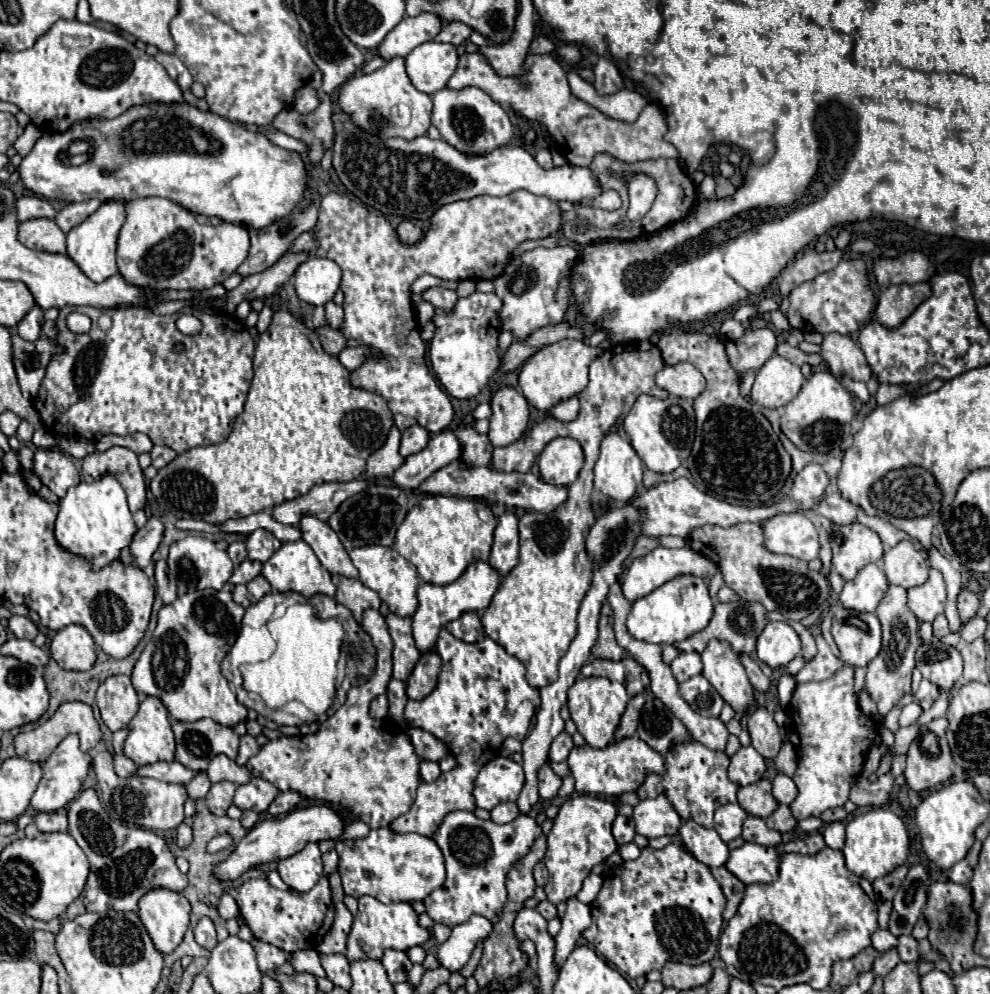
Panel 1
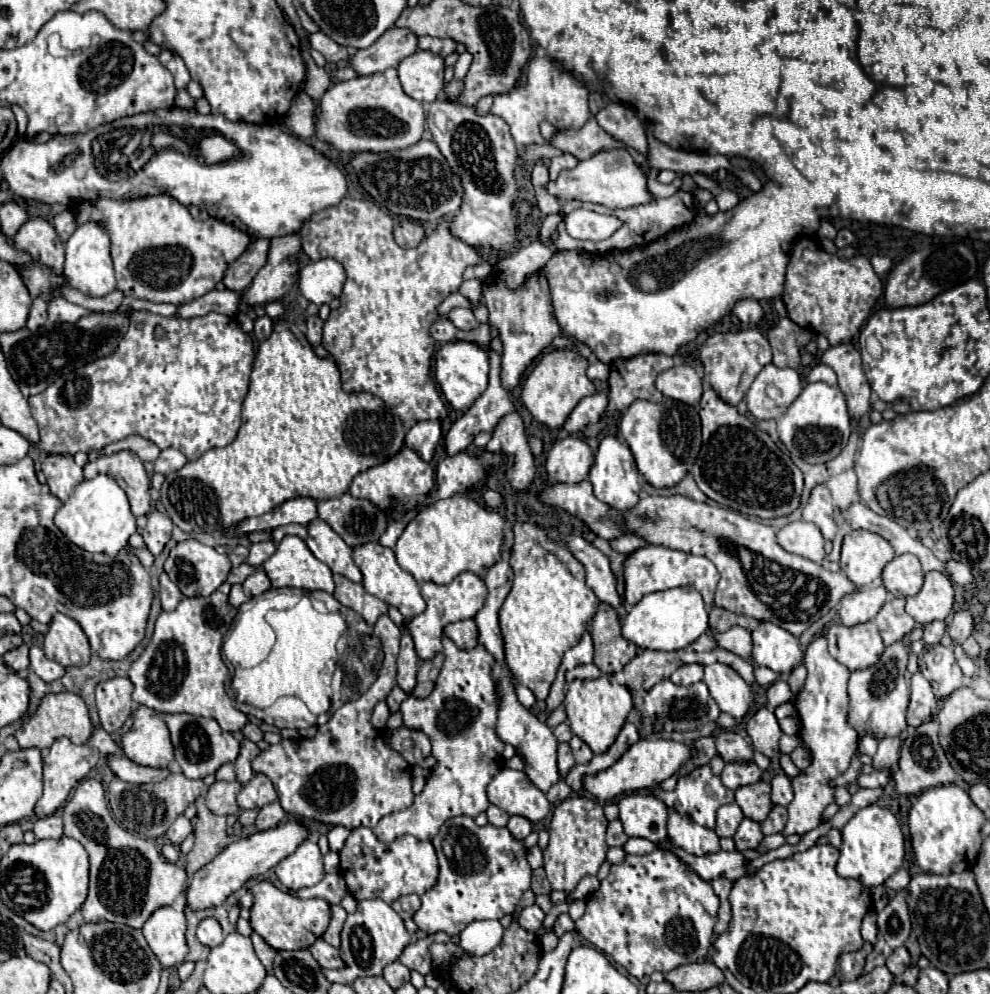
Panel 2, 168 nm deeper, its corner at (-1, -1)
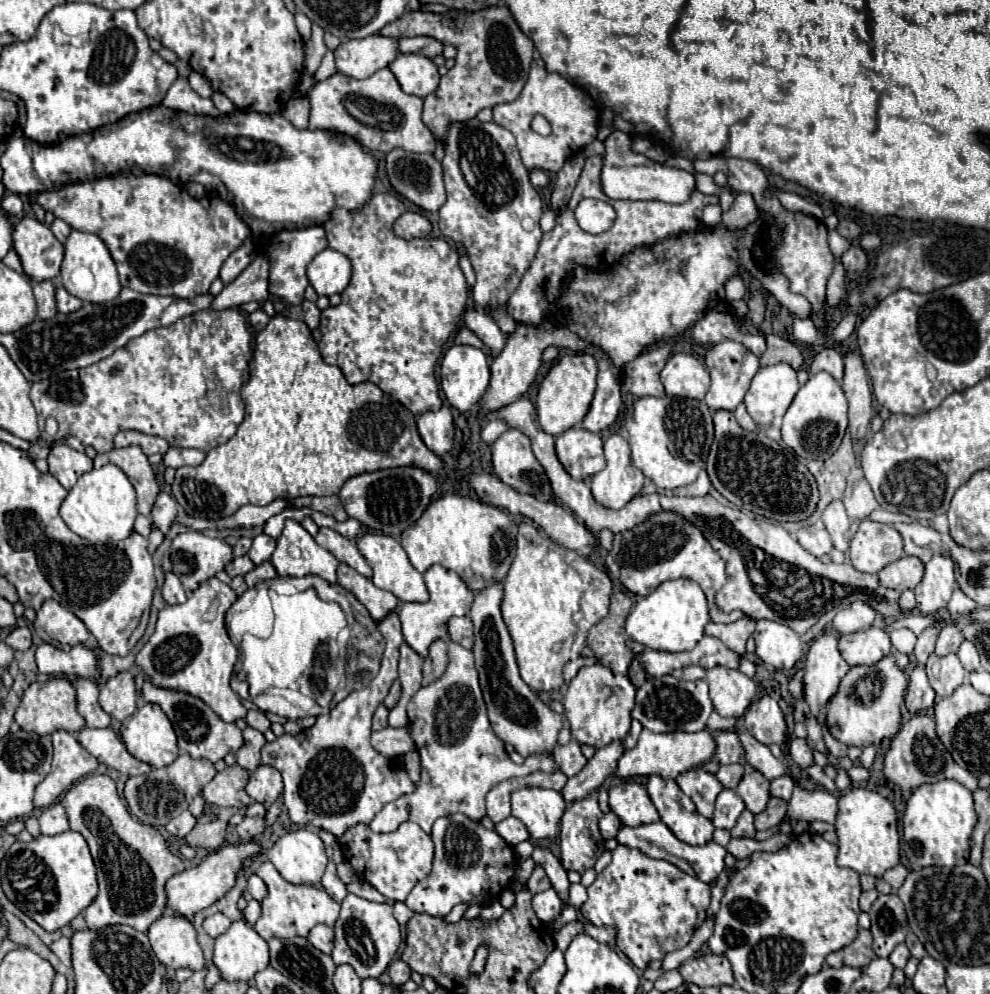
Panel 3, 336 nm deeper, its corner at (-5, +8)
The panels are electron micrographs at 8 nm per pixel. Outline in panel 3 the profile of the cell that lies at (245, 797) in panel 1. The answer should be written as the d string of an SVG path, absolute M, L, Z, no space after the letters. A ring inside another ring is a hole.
M259 765L257 771L251 773L247 783L247 795L263 805L271 805L283 793L283 779L277 769L269 765Z

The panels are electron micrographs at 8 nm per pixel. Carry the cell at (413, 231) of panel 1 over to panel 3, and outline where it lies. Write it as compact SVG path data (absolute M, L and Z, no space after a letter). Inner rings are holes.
M407 211L395 221L393 231L401 239L413 239L413 237L423 239L423 237L429 237L429 233L431 233L431 221L421 213Z

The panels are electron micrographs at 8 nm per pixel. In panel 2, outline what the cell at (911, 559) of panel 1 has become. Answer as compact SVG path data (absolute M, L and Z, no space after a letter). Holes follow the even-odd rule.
M913 554L895 556L883 568L883 584L885 588L899 598L915 596L923 586L923 570Z

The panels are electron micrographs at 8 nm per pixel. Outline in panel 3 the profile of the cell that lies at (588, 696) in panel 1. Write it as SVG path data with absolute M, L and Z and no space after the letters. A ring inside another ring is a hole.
M595 663L591 667L581 667L579 673L571 679L569 689L563 697L563 707L573 739L577 743L599 749L609 745L611 741L625 739L625 735L629 733L631 711L635 707L635 687L629 679L623 679L619 685L609 667Z

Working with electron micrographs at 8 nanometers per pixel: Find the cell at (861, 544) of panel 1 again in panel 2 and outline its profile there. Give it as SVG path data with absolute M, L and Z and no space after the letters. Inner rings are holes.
M851 530L843 538L839 564L841 572L857 584L857 588L863 588L881 576L885 564L893 556L893 548L879 534L869 530Z

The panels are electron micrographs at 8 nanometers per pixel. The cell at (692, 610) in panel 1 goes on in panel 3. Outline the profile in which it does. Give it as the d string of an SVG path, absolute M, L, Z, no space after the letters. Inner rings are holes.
M675 579L661 583L651 595L641 599L629 613L625 623L625 635L631 641L643 643L653 651L689 651L703 637L703 629L709 623L707 599L701 587L693 579Z

